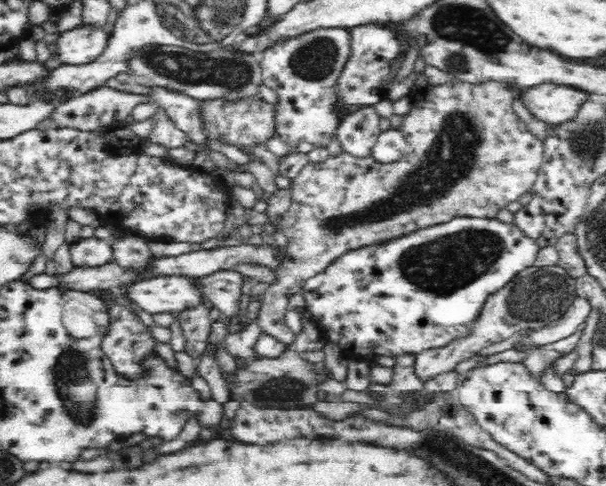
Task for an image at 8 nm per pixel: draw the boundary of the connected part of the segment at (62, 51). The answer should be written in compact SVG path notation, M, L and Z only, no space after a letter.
M85 24L61 33L55 55L61 64L83 64L95 60L109 44L105 25Z

